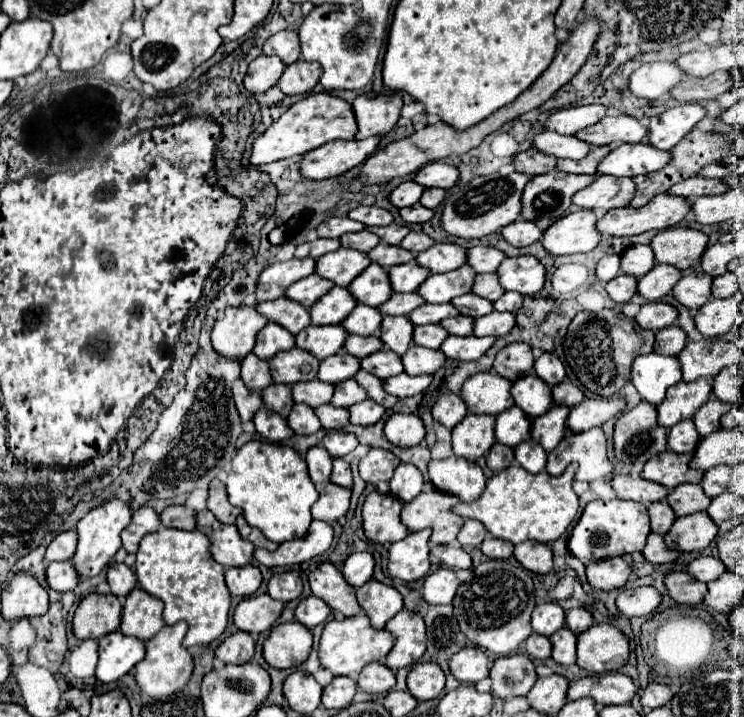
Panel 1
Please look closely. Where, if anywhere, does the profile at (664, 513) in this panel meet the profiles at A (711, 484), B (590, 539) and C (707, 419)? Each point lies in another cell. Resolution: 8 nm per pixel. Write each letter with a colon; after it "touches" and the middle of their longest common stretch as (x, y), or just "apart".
A: apart
B: touches (648, 518)
C: apart

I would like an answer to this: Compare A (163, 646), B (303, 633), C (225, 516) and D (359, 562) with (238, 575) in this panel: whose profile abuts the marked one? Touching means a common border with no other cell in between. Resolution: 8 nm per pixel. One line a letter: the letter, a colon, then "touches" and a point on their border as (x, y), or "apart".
A: apart
B: apart
C: apart
D: apart

